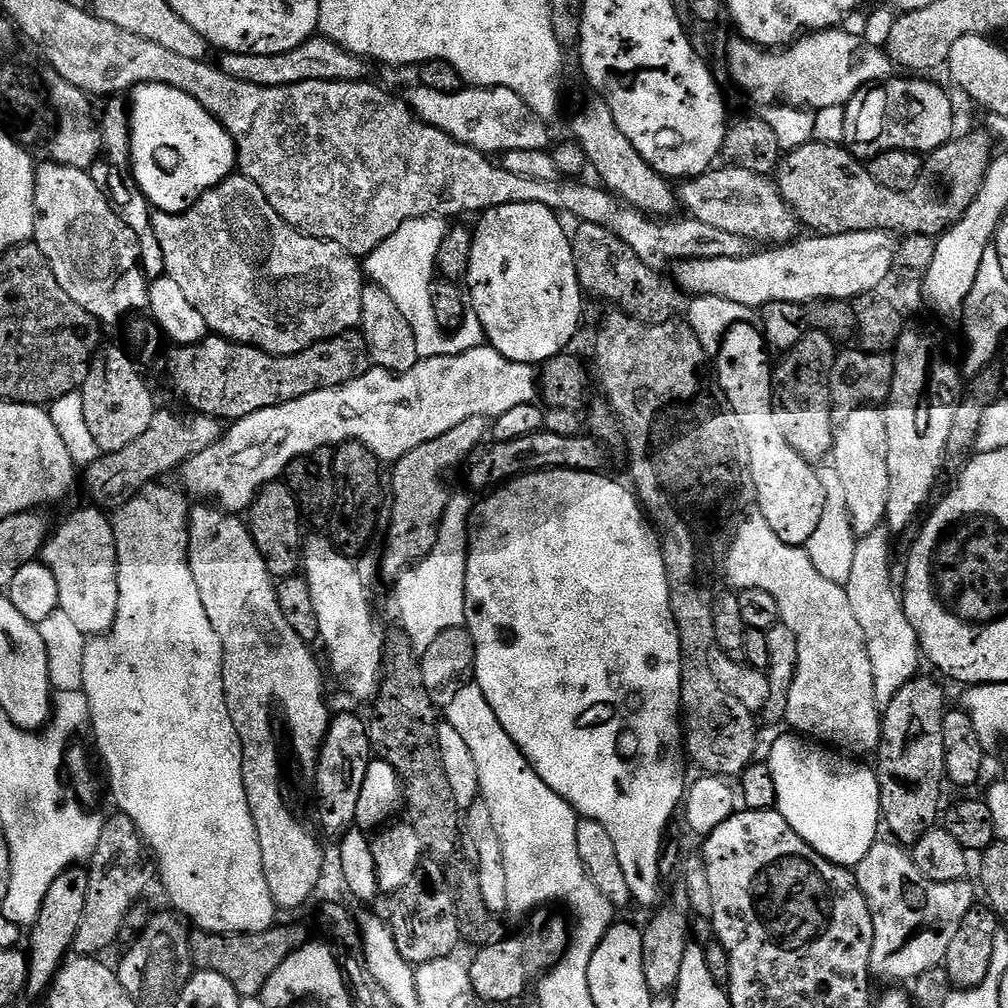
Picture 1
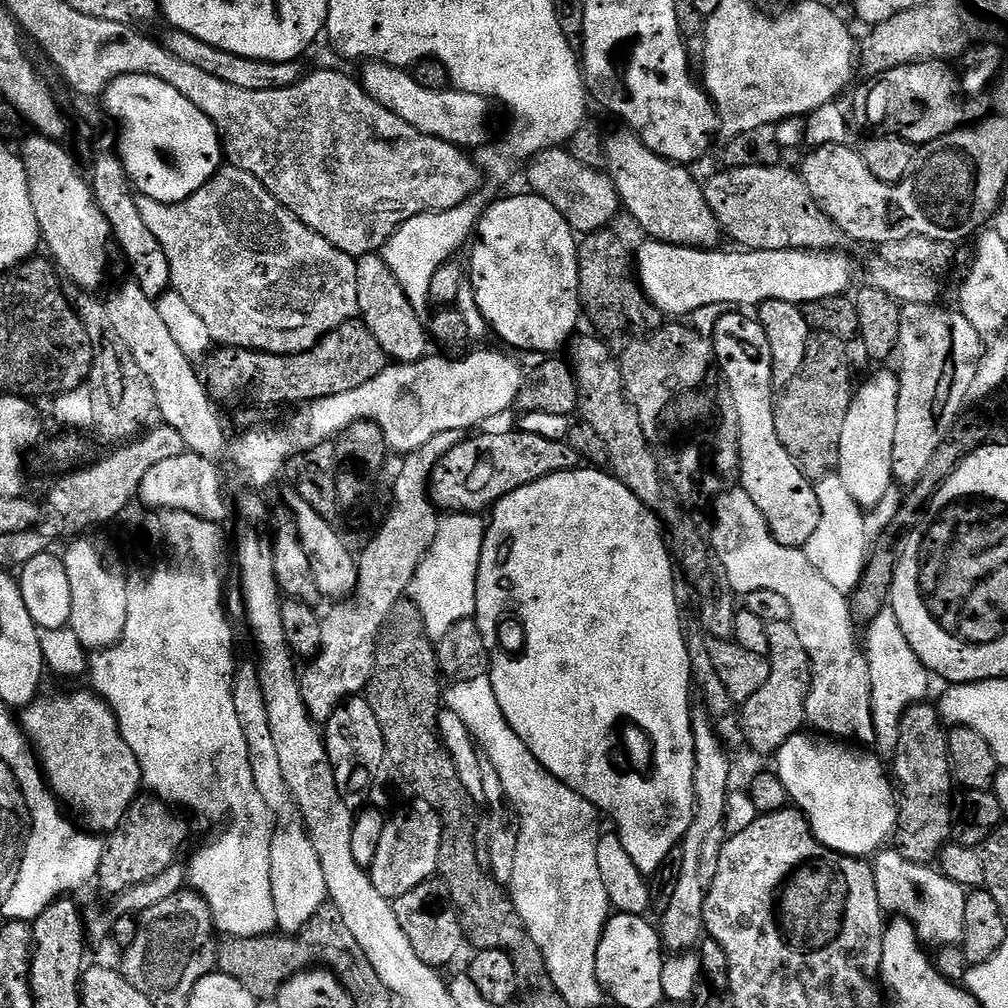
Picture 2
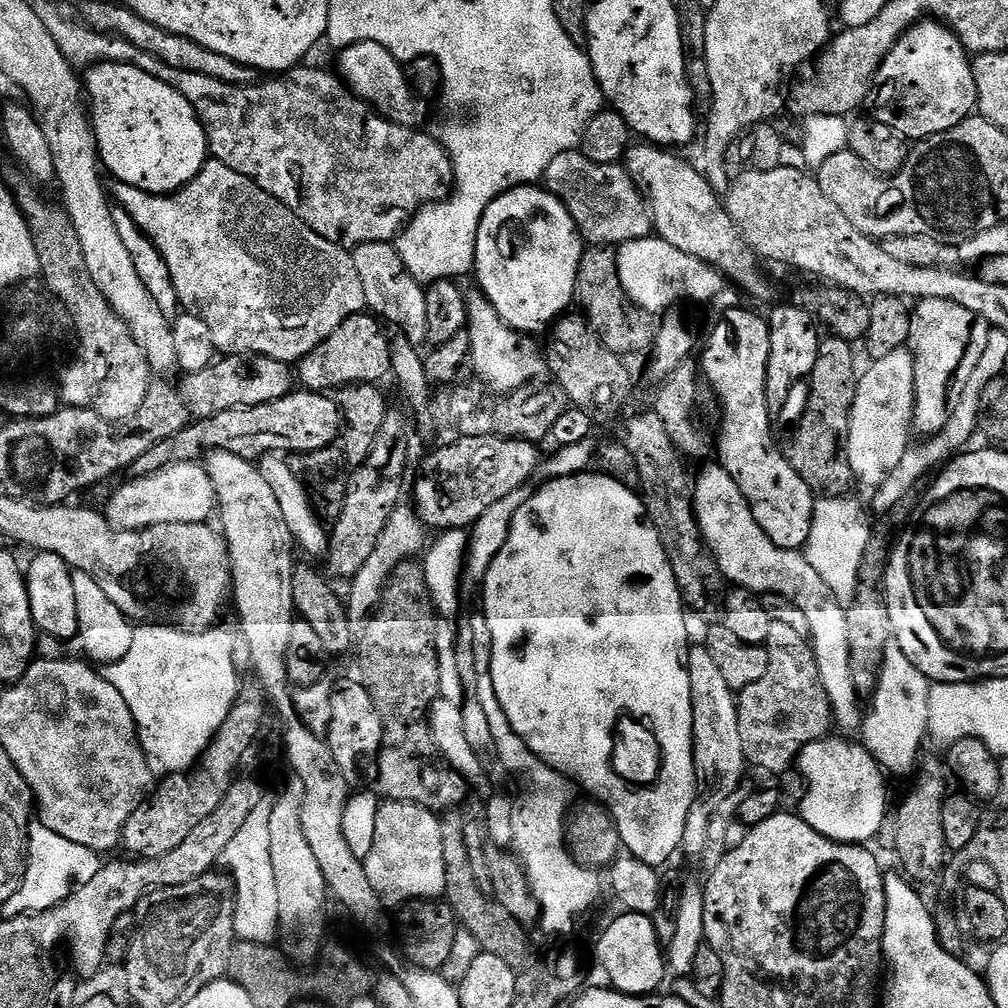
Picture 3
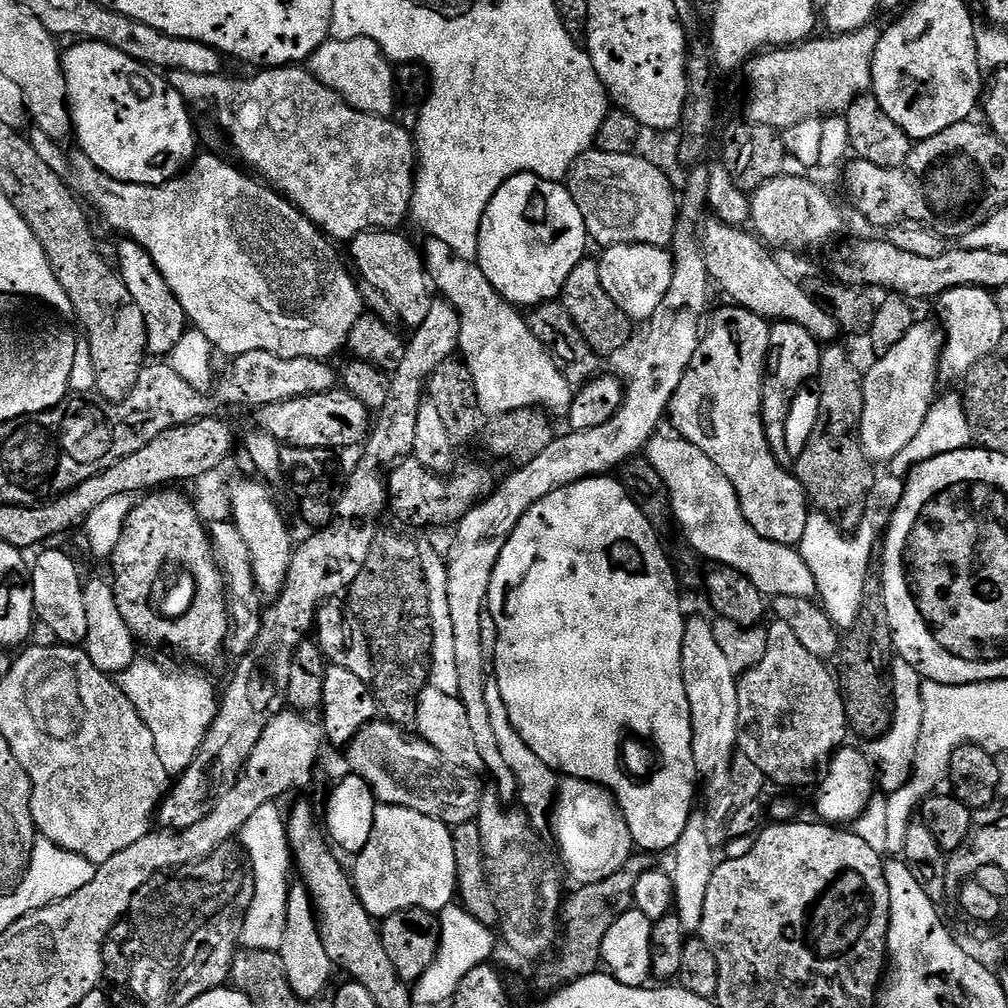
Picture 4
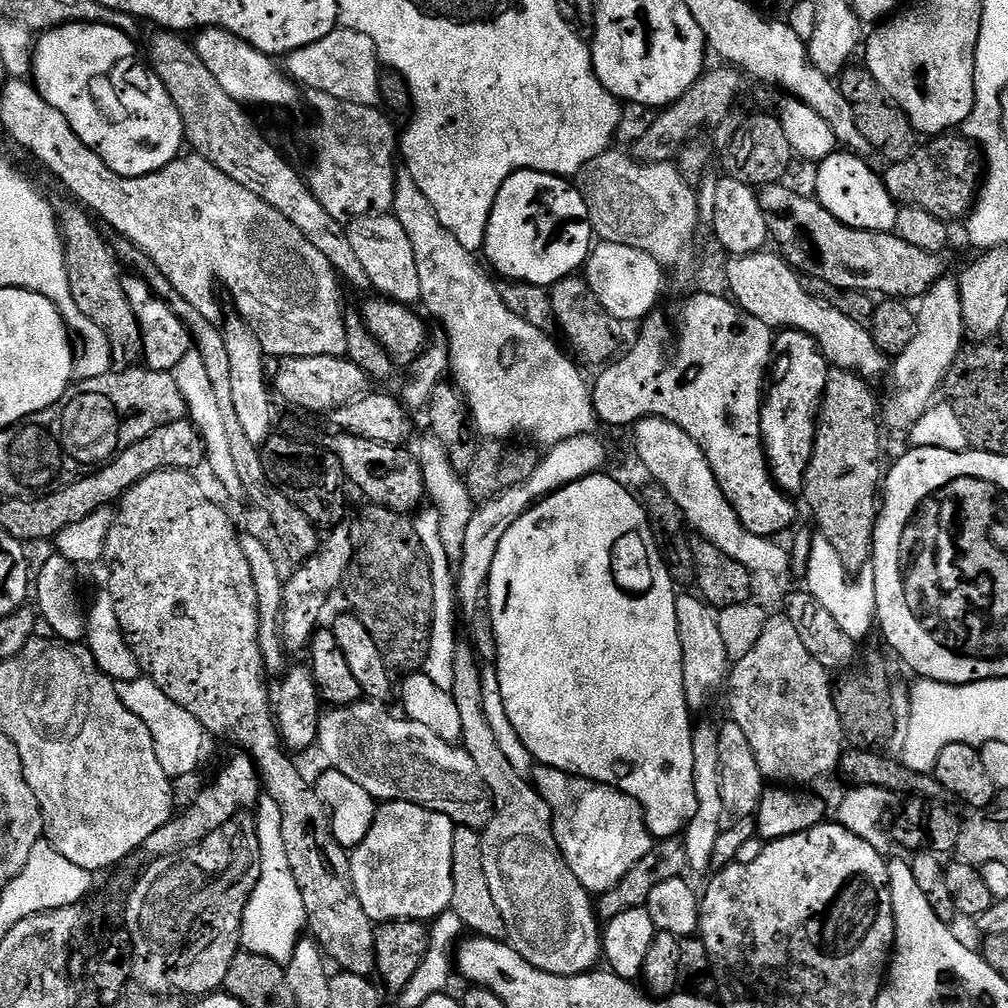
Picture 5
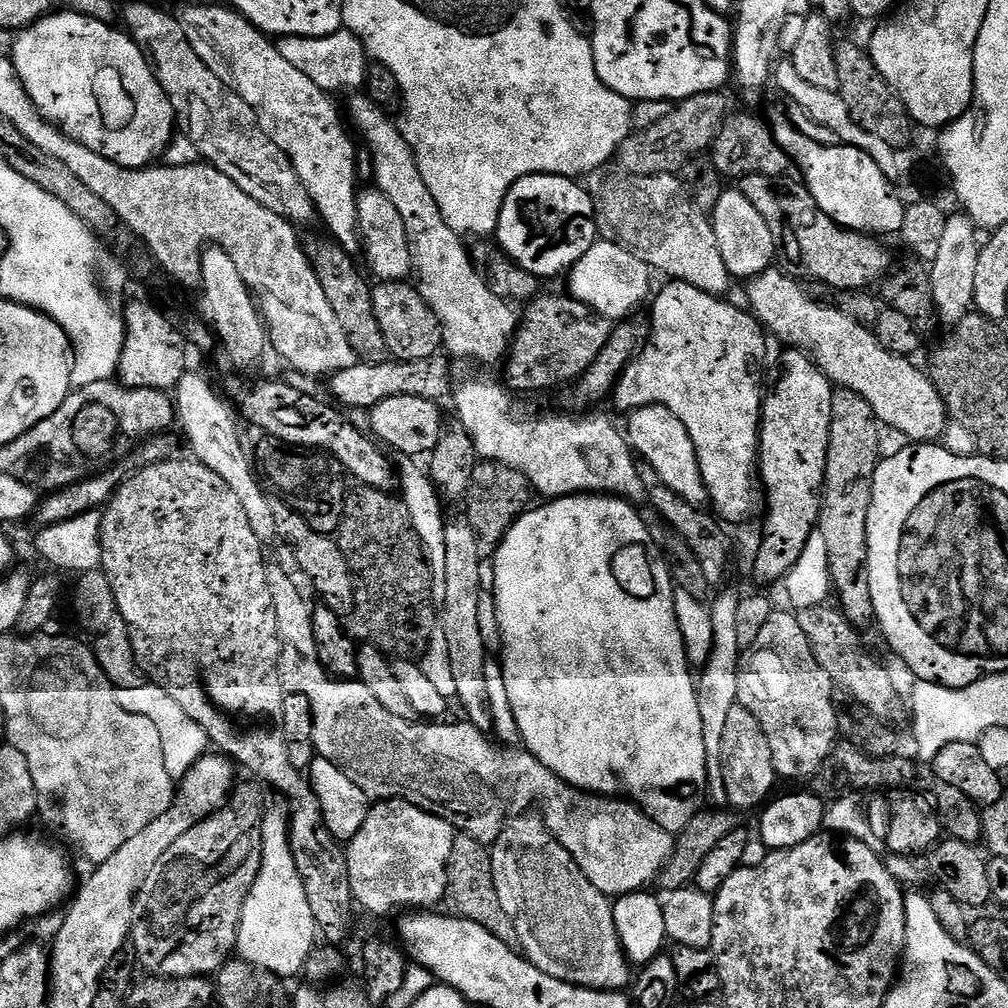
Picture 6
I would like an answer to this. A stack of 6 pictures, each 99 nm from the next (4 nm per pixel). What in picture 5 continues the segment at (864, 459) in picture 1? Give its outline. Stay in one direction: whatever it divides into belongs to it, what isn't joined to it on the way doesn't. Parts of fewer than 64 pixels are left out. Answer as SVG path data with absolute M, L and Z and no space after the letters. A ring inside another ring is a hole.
M945 278L939 280L928 293L922 297L916 312L916 333L914 342L906 346L899 356L895 357L890 364L890 377L892 376L892 397L882 404L882 420L885 425L892 428L912 429L913 426L931 408L937 399L936 391L939 393L944 387L944 379L957 354L965 347L966 329L964 326L964 315L962 314L962 298L960 297L960 286L955 279Z

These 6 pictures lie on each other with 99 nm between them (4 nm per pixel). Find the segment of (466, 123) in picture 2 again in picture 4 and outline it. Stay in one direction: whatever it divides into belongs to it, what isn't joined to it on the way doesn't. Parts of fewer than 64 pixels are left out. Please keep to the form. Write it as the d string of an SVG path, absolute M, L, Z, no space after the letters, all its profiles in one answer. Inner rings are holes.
M350 38L349 40L327 39L318 50L314 50L306 61L306 67L322 86L330 86L344 97L350 106L371 116L391 117L398 105L396 77L393 65L384 51L370 38Z

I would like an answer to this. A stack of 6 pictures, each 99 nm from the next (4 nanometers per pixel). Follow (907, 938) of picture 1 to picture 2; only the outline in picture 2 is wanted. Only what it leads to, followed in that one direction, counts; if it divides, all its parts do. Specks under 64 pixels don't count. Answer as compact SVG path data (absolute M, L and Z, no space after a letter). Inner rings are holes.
M881 850L875 853L872 864L874 886L878 890L878 902L885 913L903 918L914 929L921 945L956 946L964 939L964 919L966 918L966 890L960 884L950 882L935 867L927 864L915 864L894 850Z

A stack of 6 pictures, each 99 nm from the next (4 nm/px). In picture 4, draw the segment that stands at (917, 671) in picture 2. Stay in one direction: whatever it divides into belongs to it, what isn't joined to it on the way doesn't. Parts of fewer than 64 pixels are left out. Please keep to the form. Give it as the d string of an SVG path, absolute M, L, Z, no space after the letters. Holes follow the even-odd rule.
M897 657L893 661L892 697L895 706L892 711L891 726L886 735L869 741L862 750L877 768L878 786L883 793L897 792L909 780L912 773L914 754L917 753L918 736L922 728L921 686L923 683L923 677L905 659Z

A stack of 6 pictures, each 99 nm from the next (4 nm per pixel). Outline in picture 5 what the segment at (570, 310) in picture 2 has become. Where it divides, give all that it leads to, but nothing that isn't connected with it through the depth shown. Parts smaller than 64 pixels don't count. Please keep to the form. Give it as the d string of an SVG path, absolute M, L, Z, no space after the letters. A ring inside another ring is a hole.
M516 172L506 178L502 190L498 190L498 198L490 210L486 226L482 256L493 269L496 267L504 275L505 281L548 288L567 276L579 273L587 265L593 247L592 223L586 202L575 183L562 176L551 176L548 172Z

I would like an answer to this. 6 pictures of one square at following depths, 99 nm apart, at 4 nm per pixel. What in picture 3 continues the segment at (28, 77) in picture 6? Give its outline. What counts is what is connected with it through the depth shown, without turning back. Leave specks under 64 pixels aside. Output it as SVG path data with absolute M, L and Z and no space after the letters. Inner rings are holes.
M93 64L86 72L86 100L90 105L92 129L100 151L100 162L116 175L121 184L129 184L143 192L163 196L186 186L210 159L208 136L190 102L166 82L146 74L133 64Z

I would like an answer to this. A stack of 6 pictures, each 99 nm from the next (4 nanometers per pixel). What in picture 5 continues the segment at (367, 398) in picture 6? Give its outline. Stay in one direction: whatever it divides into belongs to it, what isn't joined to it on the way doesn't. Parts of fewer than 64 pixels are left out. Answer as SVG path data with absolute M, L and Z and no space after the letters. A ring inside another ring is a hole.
M285 356L277 364L276 373L270 376L275 395L308 412L331 414L370 392L368 375L343 356Z

